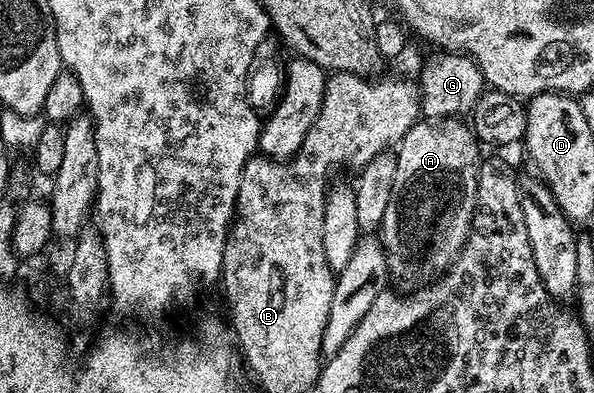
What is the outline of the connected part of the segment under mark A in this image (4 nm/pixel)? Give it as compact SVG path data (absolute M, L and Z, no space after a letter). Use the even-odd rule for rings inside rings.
M455 118L418 120L395 147L394 188L378 237L384 244L388 273L391 281L396 281L397 291L411 292L435 283L456 263L472 231L480 150L471 125Z

